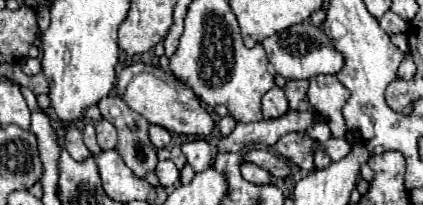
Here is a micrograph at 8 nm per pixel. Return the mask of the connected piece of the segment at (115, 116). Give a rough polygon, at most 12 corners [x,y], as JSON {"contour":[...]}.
{"contour":[[120,97],[98,101],[118,153],[138,179],[156,169],[150,123]]}

